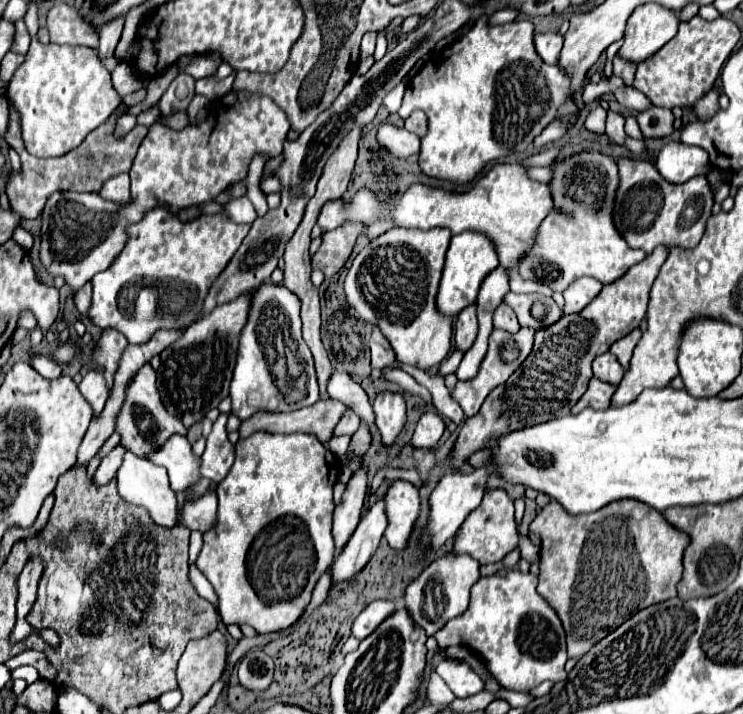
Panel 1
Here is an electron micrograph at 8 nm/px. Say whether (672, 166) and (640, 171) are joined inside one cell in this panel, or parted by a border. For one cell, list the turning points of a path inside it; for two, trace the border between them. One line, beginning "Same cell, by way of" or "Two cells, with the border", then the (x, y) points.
Two cells, with the border (655, 165), (658, 172), (668, 182), (676, 184), (683, 184), (690, 178), (694, 178), (694, 176), (708, 175)

